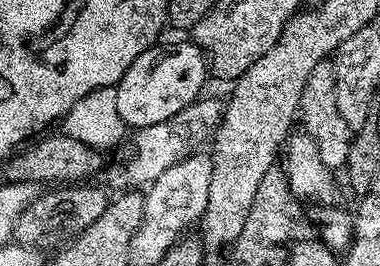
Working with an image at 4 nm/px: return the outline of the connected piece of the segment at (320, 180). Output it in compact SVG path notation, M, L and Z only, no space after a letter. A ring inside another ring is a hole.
M297 130L290 135L285 141L283 149L283 171L289 188L293 191L294 196L310 200L313 204L322 204L323 207L317 212L317 224L319 229L319 239L321 239L328 248L334 250L348 249L353 239L353 216L345 213L341 208L329 208L337 200L337 188L333 185L334 173L321 160L319 148L315 142L304 130ZM321 227L321 232L320 228Z

